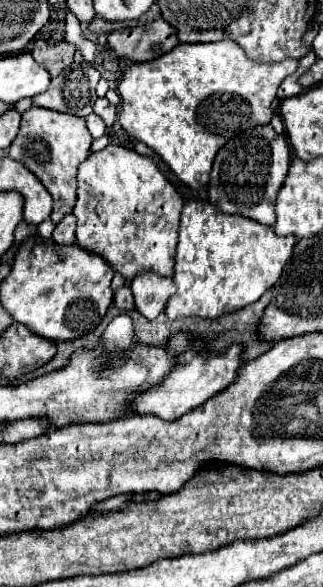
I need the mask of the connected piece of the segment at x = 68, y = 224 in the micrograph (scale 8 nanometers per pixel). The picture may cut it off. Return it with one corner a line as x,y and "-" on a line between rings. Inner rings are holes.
67,214
53,230
53,240
57,244
75,244
75,216

